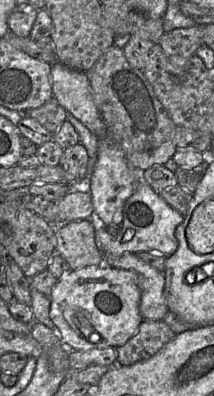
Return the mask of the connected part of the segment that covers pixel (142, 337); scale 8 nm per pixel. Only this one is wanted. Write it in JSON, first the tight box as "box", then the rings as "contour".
{"box":[116,320,176,366],"contour":[[[143,320],[136,335],[116,348],[116,364],[130,366],[146,360],[161,350],[175,336],[176,334],[163,320]]]}

